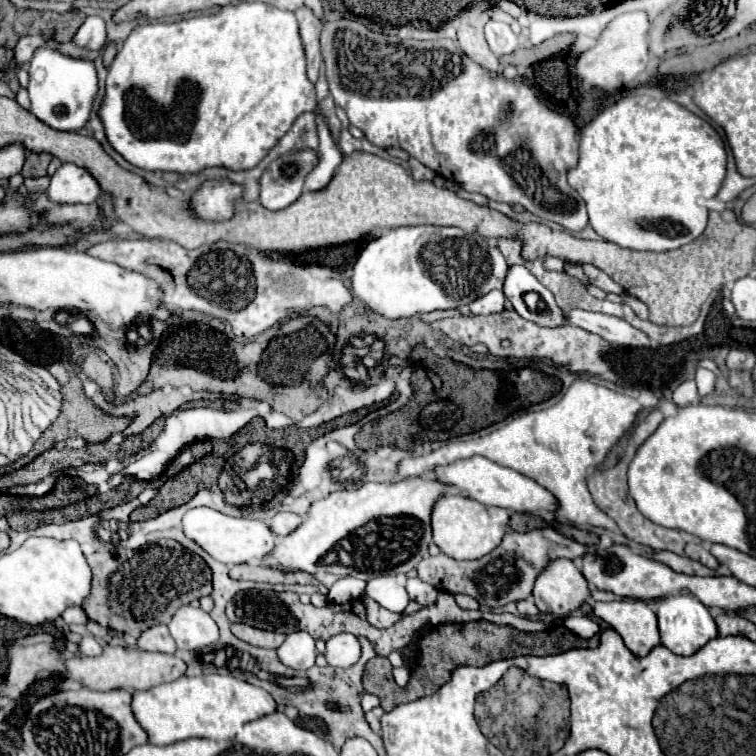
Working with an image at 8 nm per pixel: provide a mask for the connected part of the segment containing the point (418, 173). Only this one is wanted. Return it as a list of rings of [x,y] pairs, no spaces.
[[[409,159],[409,165],[411,165],[411,171],[413,171],[413,177],[417,181],[433,181],[435,179],[435,173],[431,169],[427,169],[425,165],[421,165],[419,161],[415,159]]]

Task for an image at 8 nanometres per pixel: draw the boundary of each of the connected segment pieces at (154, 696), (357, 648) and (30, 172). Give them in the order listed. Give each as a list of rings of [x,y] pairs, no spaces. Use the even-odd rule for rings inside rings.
[[[183,675],[171,683],[163,683],[147,691],[137,691],[133,695],[131,707],[135,709],[135,719],[139,725],[147,729],[149,743],[169,745],[191,737],[231,737],[235,735],[237,727],[273,713],[277,703],[265,689],[233,675]]]
[[[339,633],[327,641],[325,659],[333,667],[349,669],[361,659],[361,643],[351,633]]]
[[[29,153],[27,159],[25,159],[25,165],[21,169],[23,179],[27,179],[27,177],[45,177],[49,161],[51,161],[51,155],[47,155],[47,153],[39,153],[39,155]]]

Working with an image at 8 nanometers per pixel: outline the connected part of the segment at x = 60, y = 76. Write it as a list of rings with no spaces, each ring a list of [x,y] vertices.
[[[37,49],[29,63],[29,99],[31,113],[45,125],[57,131],[79,131],[91,111],[93,97],[97,93],[97,73],[91,61],[71,59],[53,49]]]

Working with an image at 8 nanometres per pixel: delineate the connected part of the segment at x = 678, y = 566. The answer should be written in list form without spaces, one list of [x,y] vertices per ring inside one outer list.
[[[651,551],[649,553],[649,559],[661,561],[663,565],[671,567],[675,573],[685,573],[685,575],[719,575],[719,571],[707,569],[699,561],[693,561],[693,559],[685,557],[685,555],[683,557],[681,555],[675,555],[671,551]]]

